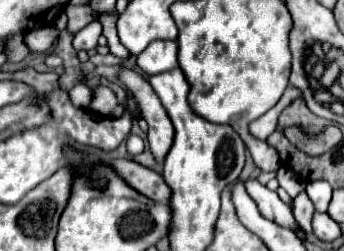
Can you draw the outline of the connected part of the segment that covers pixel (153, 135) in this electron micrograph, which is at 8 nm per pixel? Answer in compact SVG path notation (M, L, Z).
M122 68L120 80L136 96L138 106L140 106L140 114L150 126L148 128L148 142L150 142L152 156L154 156L156 162L162 164L170 146L172 146L172 142L174 142L172 120L170 120L168 112L164 110L164 106L160 104L160 98L148 86L148 80L144 76L140 76L140 74L136 74L128 68Z

